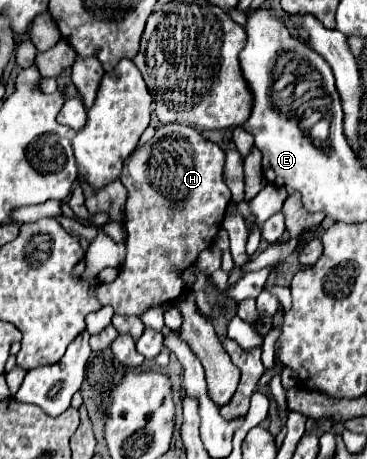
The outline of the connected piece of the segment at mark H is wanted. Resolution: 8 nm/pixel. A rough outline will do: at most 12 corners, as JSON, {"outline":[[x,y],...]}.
{"outline":[[157,127],[121,183],[127,259],[93,293],[139,317],[187,291],[231,191],[223,151]]}

